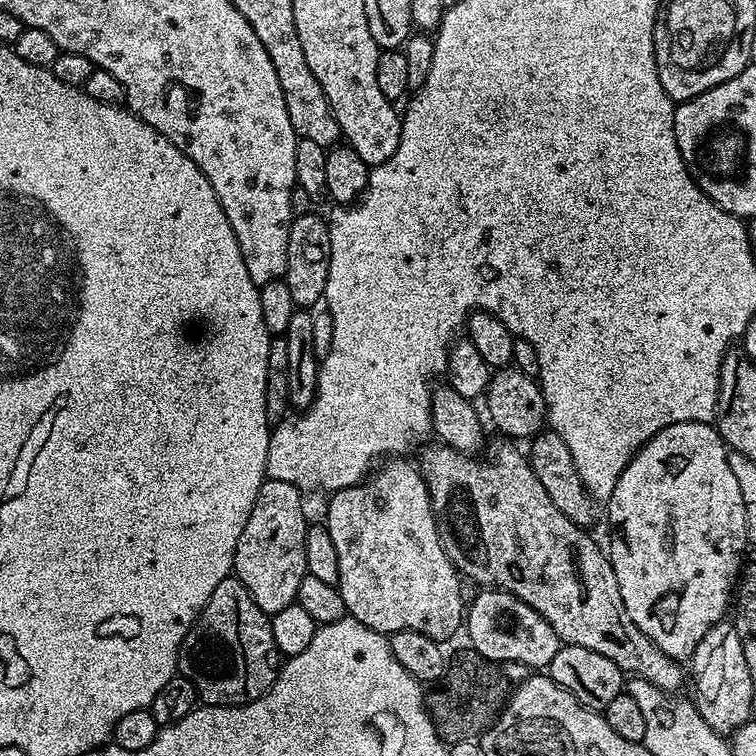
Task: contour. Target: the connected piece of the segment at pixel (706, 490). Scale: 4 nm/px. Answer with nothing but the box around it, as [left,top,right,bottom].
[606,422,749,661]

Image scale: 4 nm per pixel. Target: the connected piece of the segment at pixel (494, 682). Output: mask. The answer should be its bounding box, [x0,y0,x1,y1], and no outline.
[426,650,510,745]

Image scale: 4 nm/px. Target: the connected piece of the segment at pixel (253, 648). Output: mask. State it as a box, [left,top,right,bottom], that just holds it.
[176,575,281,708]

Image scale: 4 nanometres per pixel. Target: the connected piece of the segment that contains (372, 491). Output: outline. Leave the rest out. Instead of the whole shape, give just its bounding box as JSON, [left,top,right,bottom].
[326,458,466,642]

